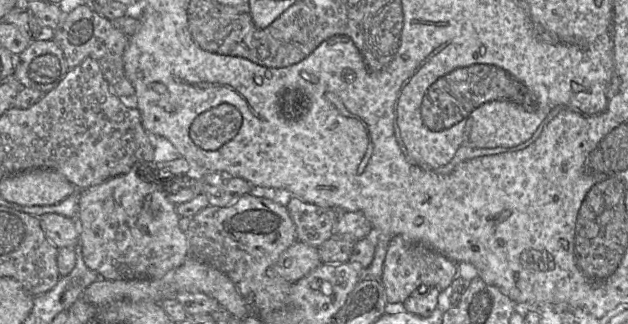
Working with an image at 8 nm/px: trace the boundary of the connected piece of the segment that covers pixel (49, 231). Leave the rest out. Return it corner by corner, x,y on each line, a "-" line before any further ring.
47,213
41,215
39,220
46,237
58,249
75,247
79,243
79,227
75,218

